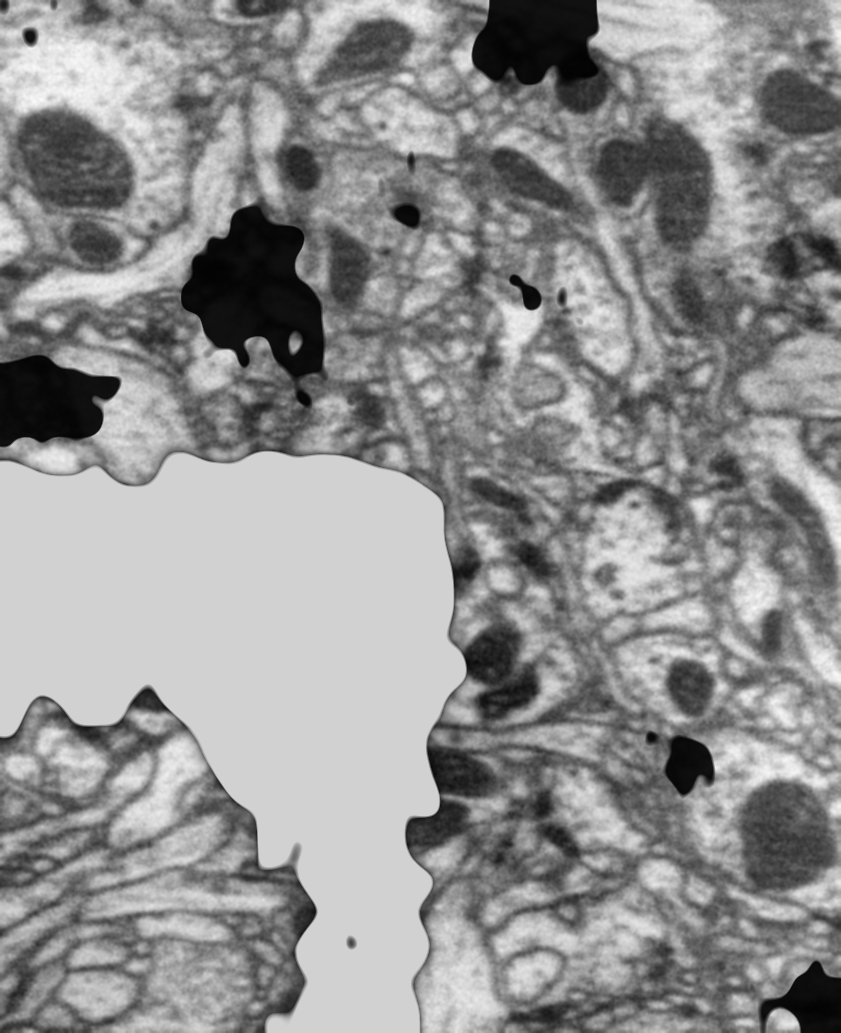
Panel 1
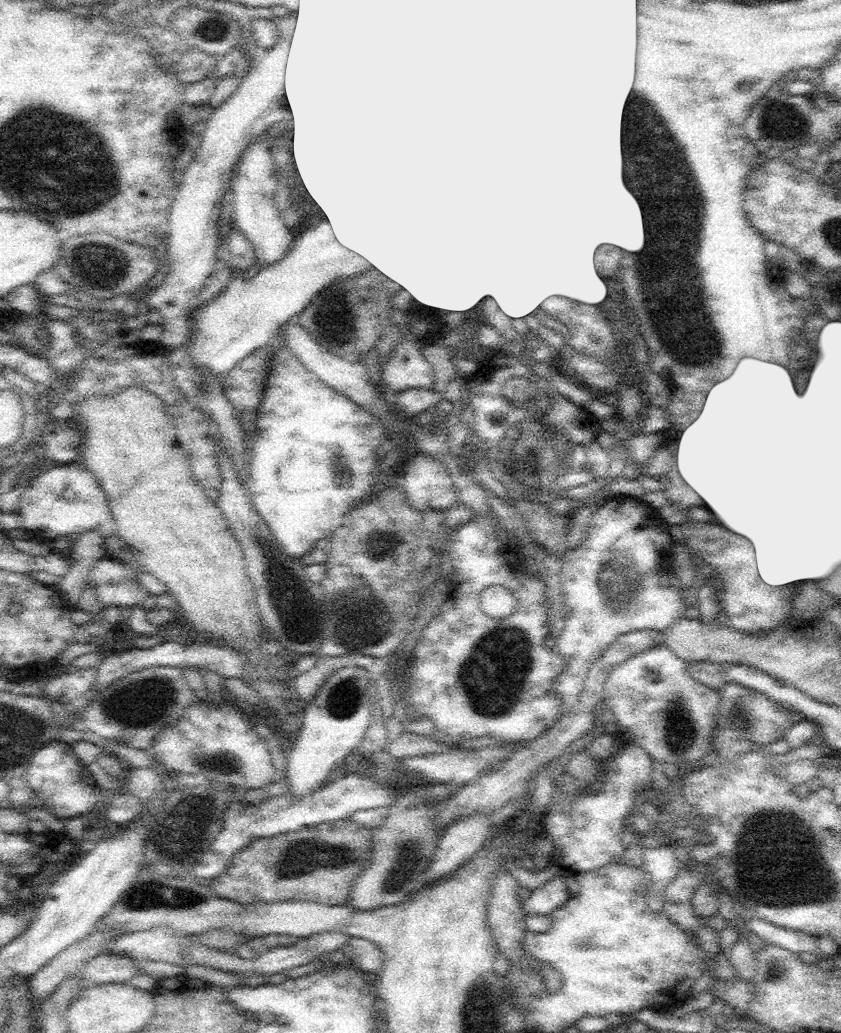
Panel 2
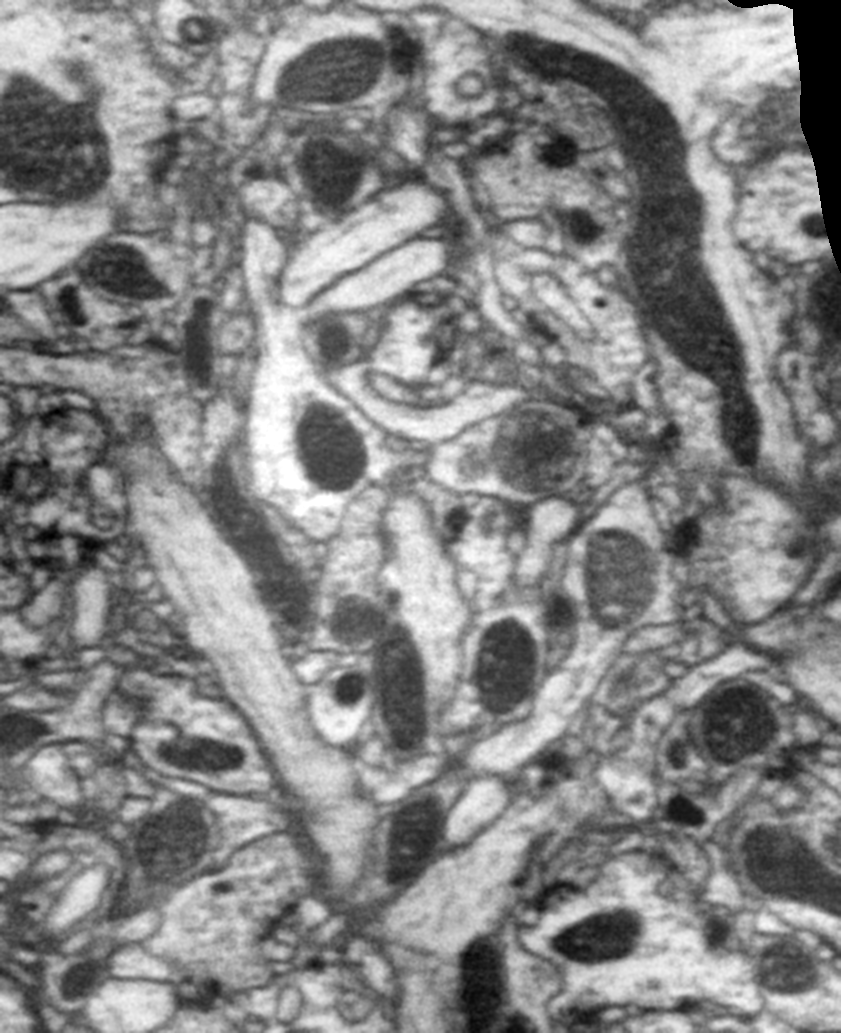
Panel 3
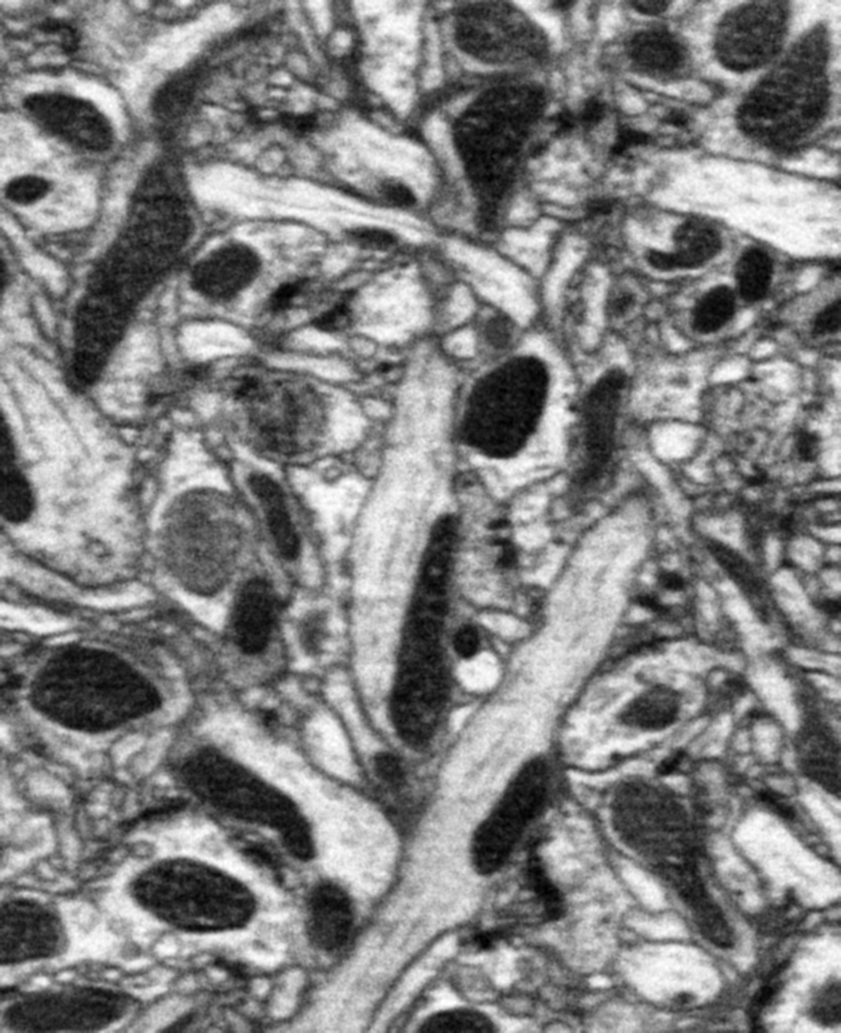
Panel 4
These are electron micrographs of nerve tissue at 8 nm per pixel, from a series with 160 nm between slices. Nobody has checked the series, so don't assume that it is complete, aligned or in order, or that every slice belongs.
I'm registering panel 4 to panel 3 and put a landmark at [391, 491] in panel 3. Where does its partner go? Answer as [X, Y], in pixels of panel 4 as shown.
[432, 460]

